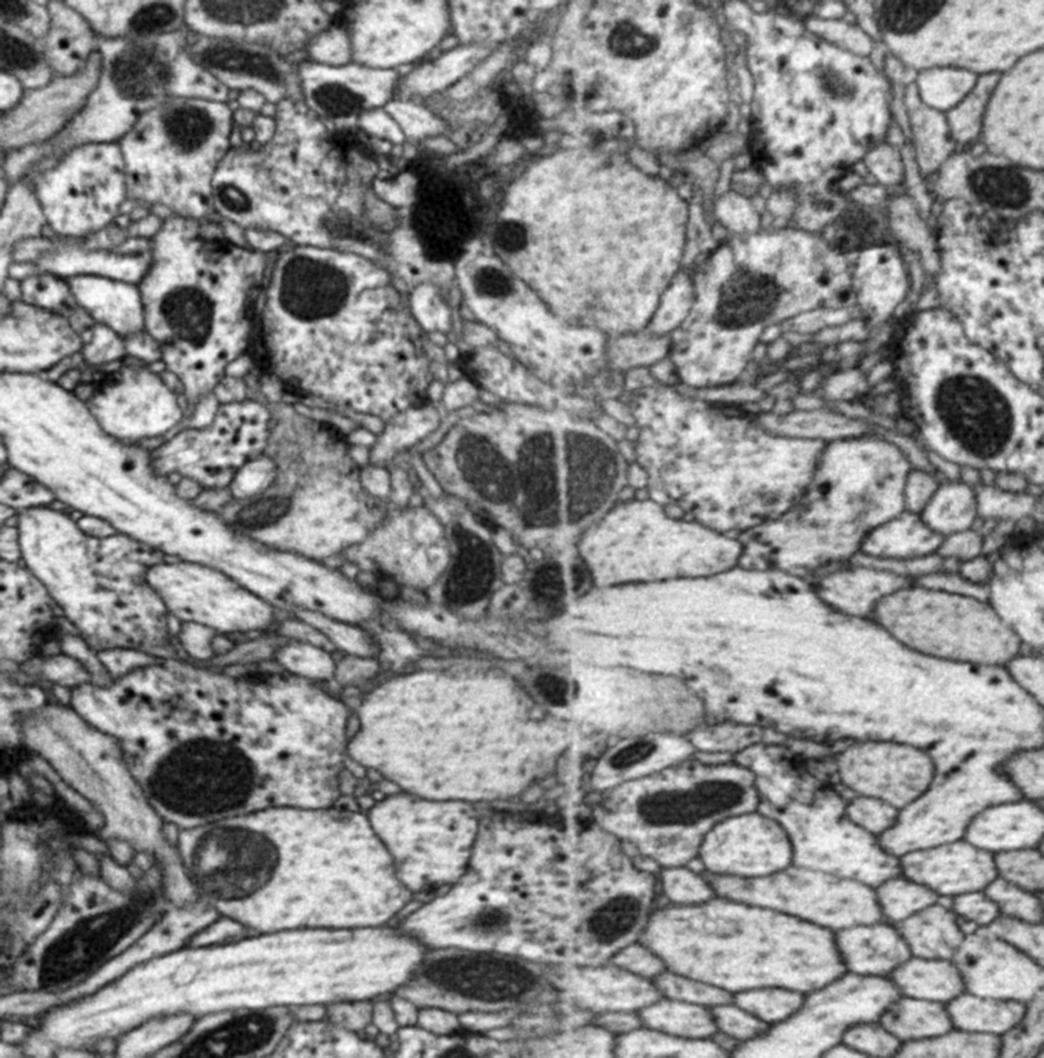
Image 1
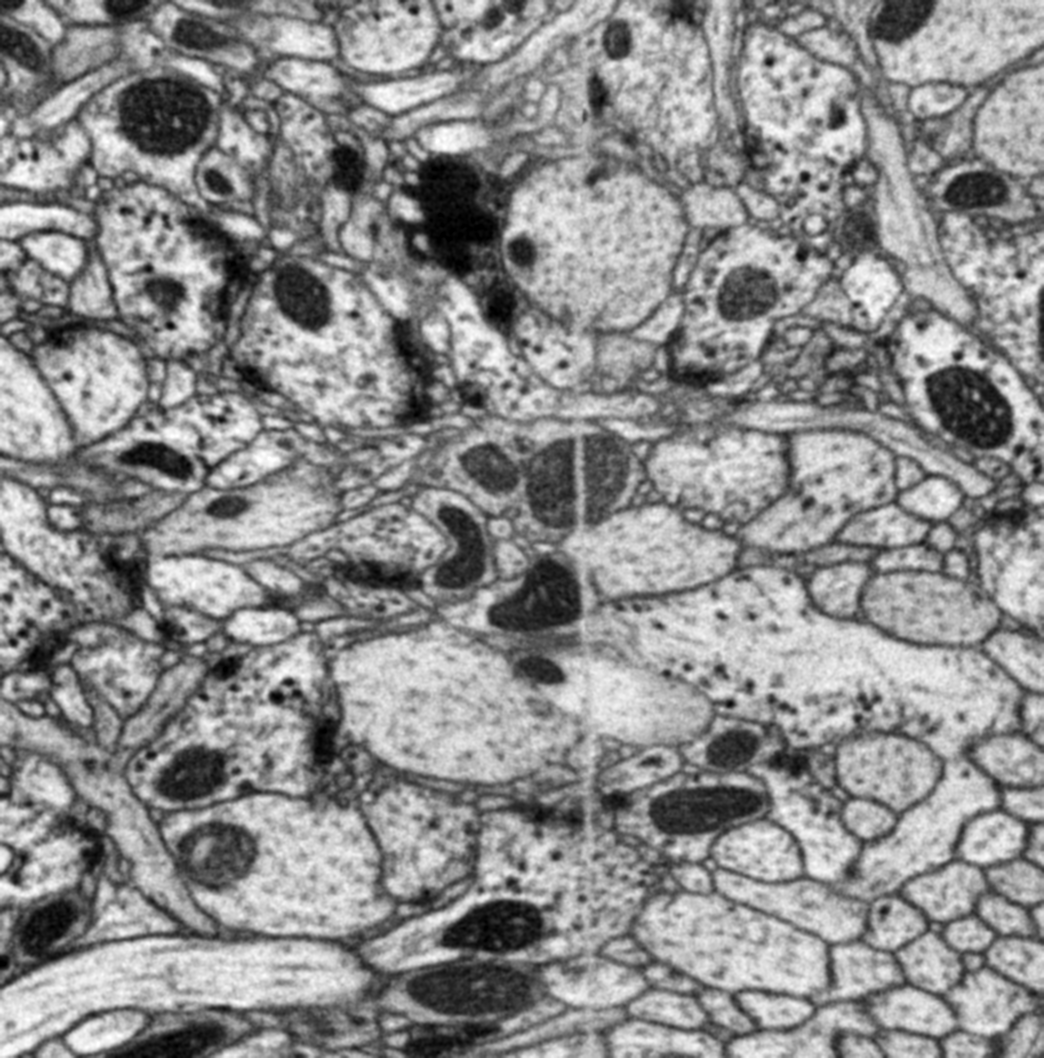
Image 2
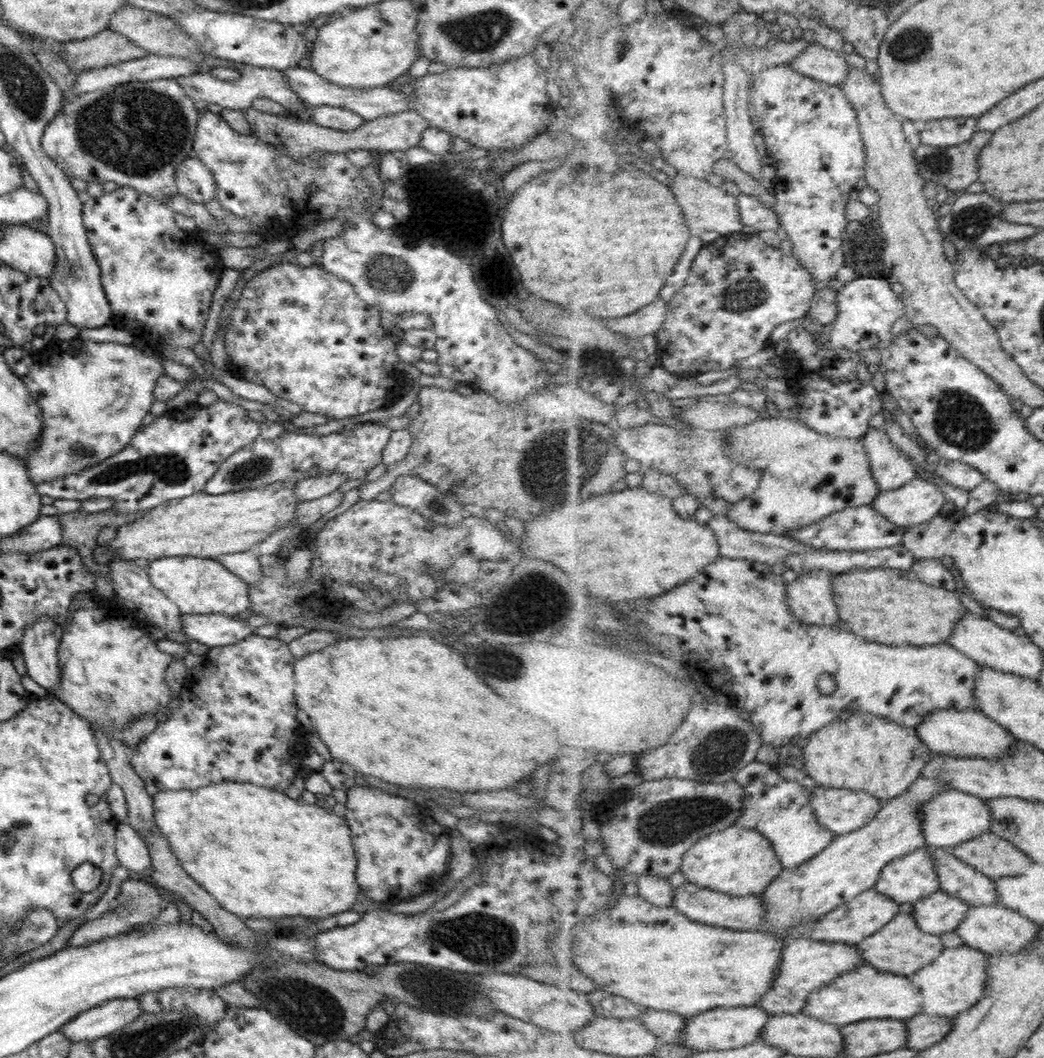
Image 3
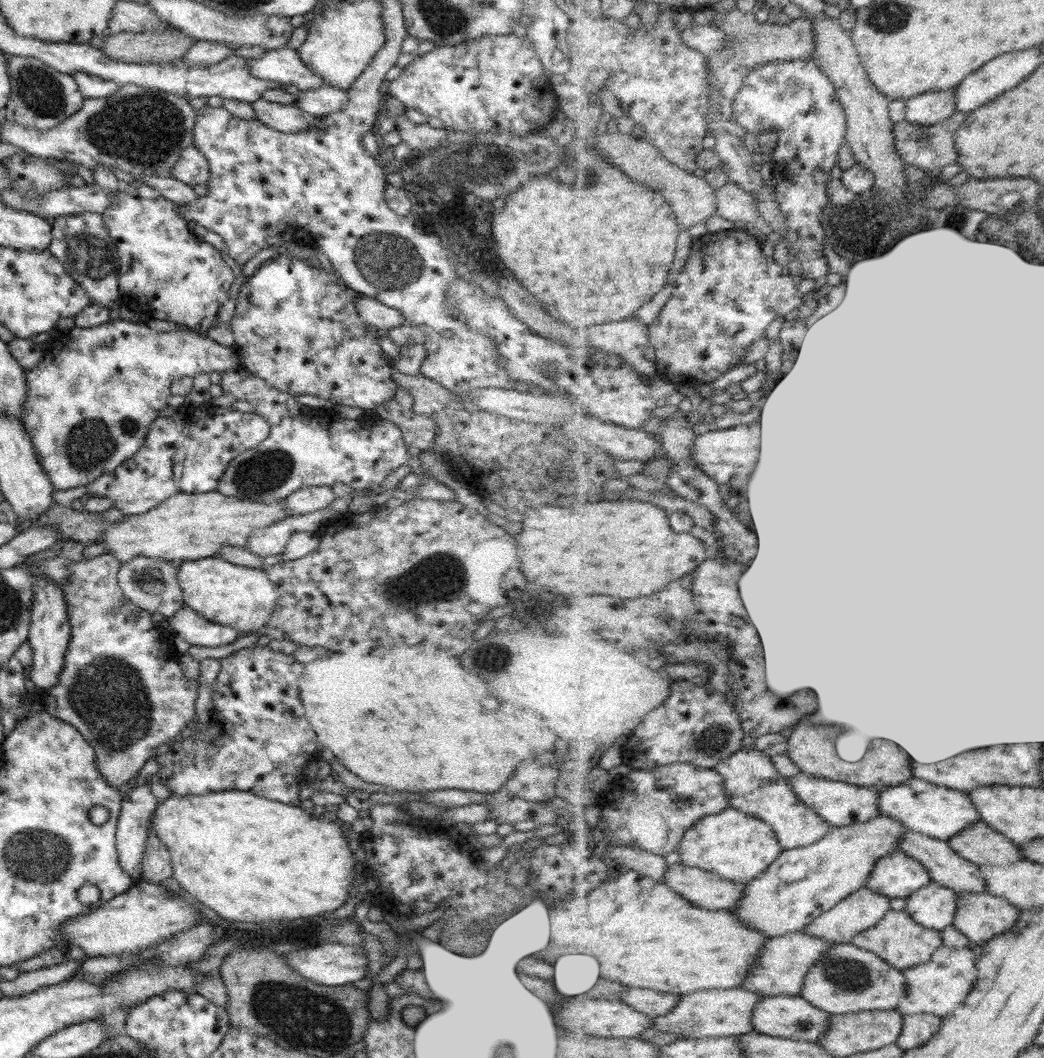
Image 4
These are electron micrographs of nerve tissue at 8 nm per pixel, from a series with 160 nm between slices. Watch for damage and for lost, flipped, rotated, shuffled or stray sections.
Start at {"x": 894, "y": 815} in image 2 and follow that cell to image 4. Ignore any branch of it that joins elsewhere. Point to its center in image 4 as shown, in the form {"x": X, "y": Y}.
{"x": 843, "y": 804}

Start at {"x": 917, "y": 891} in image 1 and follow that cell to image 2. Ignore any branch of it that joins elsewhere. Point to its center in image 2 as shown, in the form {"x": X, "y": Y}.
{"x": 893, "y": 923}

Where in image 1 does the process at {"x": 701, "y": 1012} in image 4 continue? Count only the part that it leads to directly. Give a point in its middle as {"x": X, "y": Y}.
{"x": 774, "y": 1006}

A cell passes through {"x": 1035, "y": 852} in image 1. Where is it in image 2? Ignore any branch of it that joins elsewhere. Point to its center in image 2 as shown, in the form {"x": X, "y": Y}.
{"x": 1021, "y": 881}

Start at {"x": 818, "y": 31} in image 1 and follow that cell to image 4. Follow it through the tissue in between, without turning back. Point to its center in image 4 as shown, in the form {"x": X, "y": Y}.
{"x": 751, "y": 43}

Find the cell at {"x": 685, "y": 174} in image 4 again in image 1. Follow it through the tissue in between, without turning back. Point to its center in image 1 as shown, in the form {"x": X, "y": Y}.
{"x": 741, "y": 215}

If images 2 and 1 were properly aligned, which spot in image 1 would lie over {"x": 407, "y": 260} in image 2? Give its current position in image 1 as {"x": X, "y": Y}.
{"x": 397, "y": 238}

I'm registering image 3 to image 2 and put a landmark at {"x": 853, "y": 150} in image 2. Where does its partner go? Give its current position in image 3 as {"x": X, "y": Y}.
{"x": 869, "y": 172}

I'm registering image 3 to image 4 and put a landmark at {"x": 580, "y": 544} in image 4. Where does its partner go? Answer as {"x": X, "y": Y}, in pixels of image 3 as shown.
{"x": 575, "y": 541}

